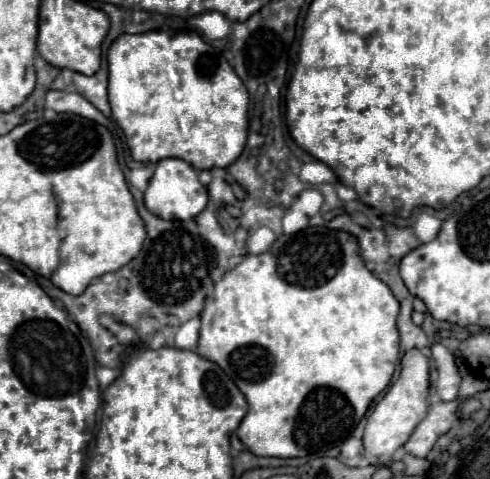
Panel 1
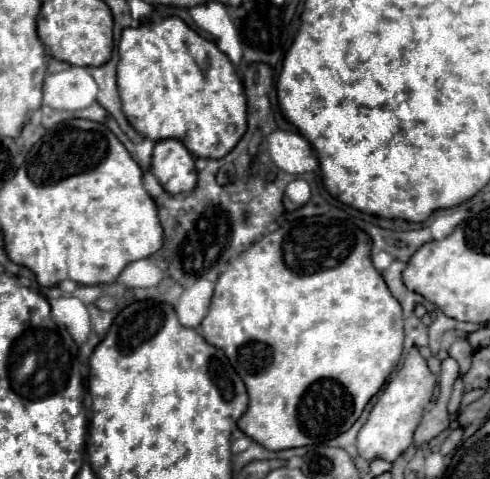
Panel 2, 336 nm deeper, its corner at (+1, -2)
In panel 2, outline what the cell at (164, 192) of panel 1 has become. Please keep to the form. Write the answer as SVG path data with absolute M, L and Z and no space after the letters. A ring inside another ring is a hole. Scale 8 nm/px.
M180 139L156 141L152 153L152 173L170 195L192 191L198 181L194 157L186 151Z

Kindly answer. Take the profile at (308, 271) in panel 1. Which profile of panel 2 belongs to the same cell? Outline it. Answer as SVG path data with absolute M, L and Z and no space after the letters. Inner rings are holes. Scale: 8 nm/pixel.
M316 215L284 223L242 251L218 277L200 335L222 349L246 383L250 405L238 427L270 451L318 445L348 431L400 361L402 307L370 259L370 237L352 221Z

